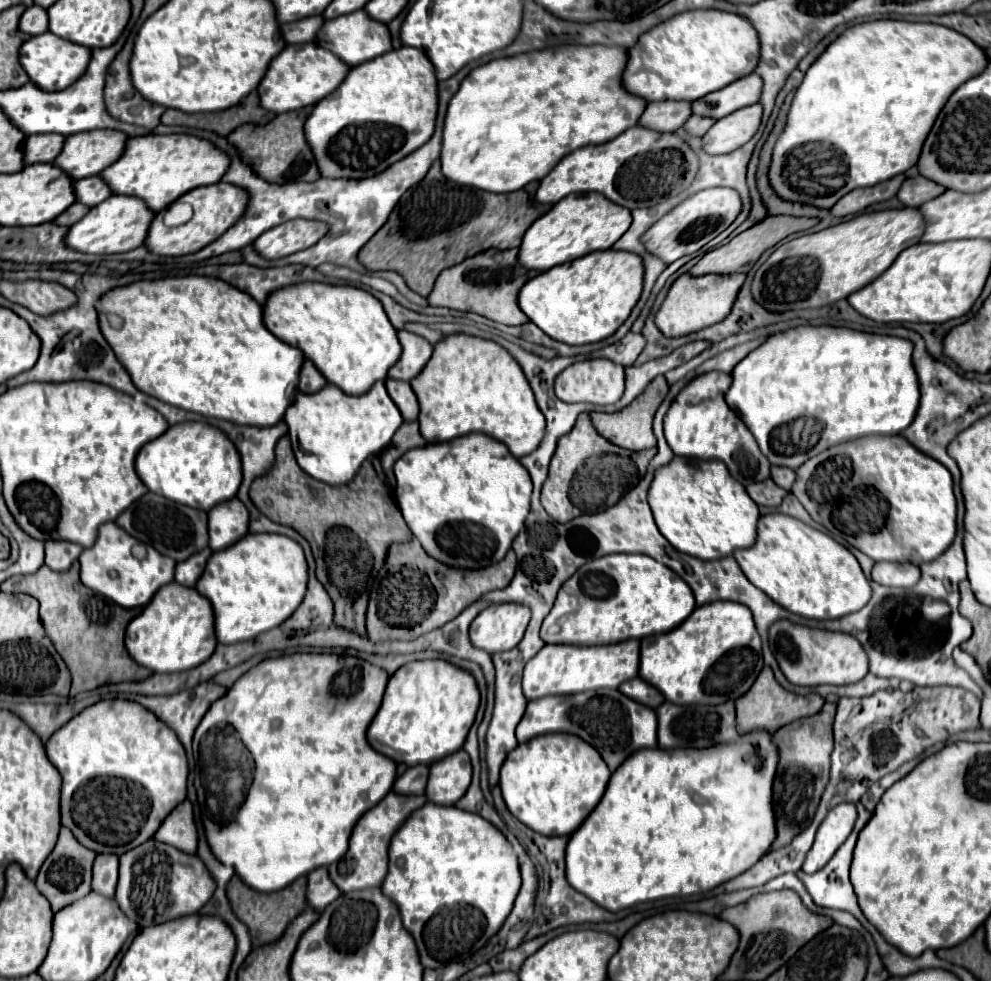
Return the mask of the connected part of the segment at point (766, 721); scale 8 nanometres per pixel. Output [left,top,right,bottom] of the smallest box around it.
[736,667,824,735]

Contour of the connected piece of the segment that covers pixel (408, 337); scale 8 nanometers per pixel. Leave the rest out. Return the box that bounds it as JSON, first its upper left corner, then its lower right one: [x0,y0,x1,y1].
[388,331,432,381]

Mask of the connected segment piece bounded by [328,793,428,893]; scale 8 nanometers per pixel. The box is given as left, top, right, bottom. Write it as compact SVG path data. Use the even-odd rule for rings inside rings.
M388 793L376 807L372 807L370 811L366 811L350 837L350 849L346 851L346 855L336 863L328 867L330 879L334 881L334 885L342 891L342 893L350 893L350 891L360 891L360 889L370 889L370 887L380 887L384 877L386 877L386 869L388 869L388 843L394 835L394 831L406 821L406 817L422 807L428 799L426 797L400 797L398 793Z

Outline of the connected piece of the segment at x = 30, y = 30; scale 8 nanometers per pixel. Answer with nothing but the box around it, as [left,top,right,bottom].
[20,5,48,35]

